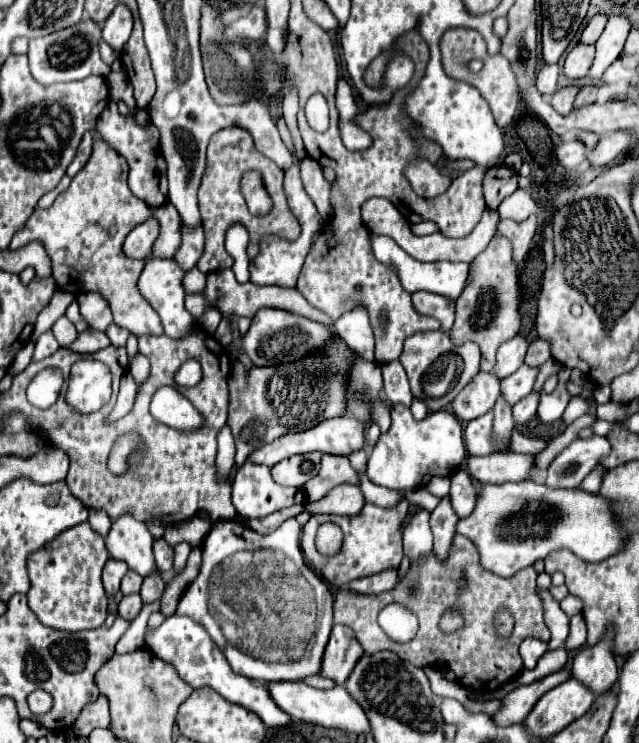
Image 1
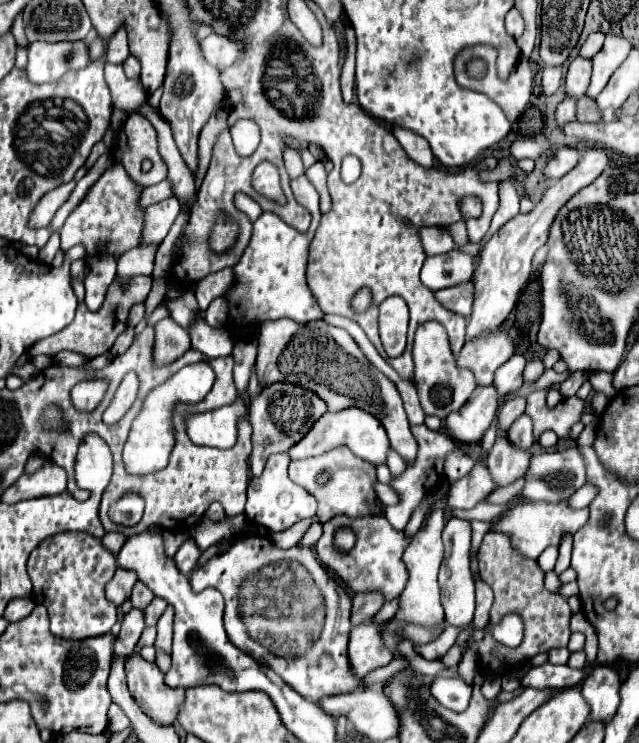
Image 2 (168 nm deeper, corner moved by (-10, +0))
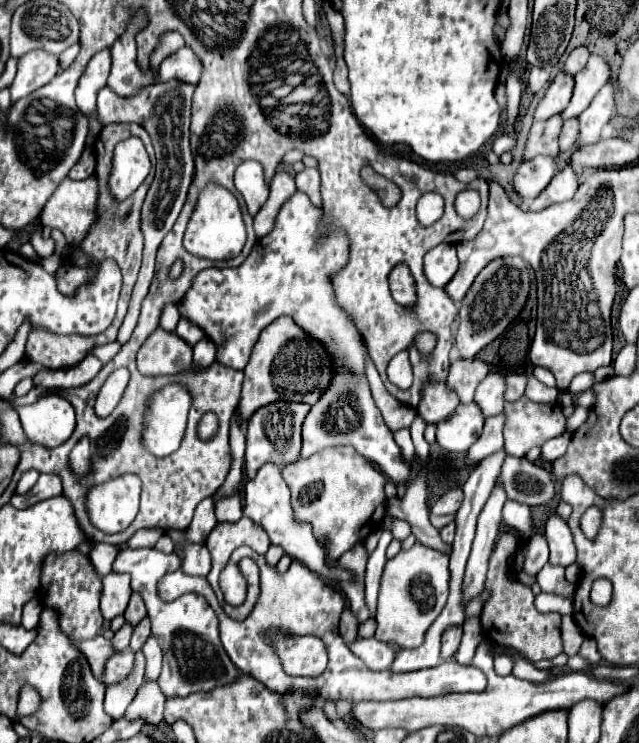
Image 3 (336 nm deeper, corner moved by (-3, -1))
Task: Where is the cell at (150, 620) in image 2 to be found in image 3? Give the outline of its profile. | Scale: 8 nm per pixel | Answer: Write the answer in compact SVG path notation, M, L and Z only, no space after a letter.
M145 618L135 630L133 630L133 638L131 638L131 650L133 652L137 652L137 650L141 650L143 648L143 644L145 644L145 640L151 636L151 626L149 626L149 618Z

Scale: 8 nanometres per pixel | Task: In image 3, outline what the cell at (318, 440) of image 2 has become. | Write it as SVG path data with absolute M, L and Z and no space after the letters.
M295 192L281 208L275 228L265 238L259 238L251 256L239 266L239 268L207 268L201 270L195 278L191 288L185 292L185 298L179 302L179 314L181 318L187 318L195 326L199 326L209 340L217 346L217 362L223 366L243 370L253 344L259 338L259 332L271 324L275 318L287 314L295 320L299 328L303 328L309 336L319 340L323 348L327 350L331 364L333 364L333 378L327 386L327 390L321 394L321 398L311 406L309 414L305 416L305 434L303 434L303 450L301 458L309 458L313 450L325 450L329 446L353 446L363 458L375 462L395 484L409 482L413 466L403 460L401 448L393 440L393 432L383 422L383 416L379 408L375 406L375 400L369 390L369 380L365 376L365 360L367 360L367 346L357 330L351 316L337 304L335 290L333 290L333 276L345 268L349 262L349 238L345 236L345 230L337 230L323 224L323 208L313 206L307 194Z

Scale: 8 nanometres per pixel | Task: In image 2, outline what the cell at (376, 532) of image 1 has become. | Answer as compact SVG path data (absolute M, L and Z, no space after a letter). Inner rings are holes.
M384 515L380 517L332 517L330 521L324 523L324 533L320 537L320 541L316 543L316 553L320 557L320 561L334 571L352 591L360 593L360 591L380 591L384 593L386 601L398 597L402 593L402 589L408 583L408 571L406 565L402 561L402 553L404 549L410 545L410 537L406 537L404 531L394 529L388 519ZM338 525L348 525L356 531L358 537L358 545L350 551L350 553L336 553L332 547L332 533Z

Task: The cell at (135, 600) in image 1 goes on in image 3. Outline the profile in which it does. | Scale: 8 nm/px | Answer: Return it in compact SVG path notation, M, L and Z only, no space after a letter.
M123 624L123 628L119 632L115 632L115 636L111 640L113 650L117 650L117 652L119 650L127 650L129 648L129 640L131 640L131 632L133 632L133 628L129 624Z

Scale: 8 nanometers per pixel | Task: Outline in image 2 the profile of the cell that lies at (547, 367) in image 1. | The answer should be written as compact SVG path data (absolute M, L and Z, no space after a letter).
M542 389L542 391L534 391L526 397L528 399L526 413L534 421L534 437L538 439L540 433L546 429L552 429L558 437L568 437L572 425L578 423L584 413L586 401L582 401L578 397L568 397L568 399L562 399L554 409L548 409L546 393L548 391Z

